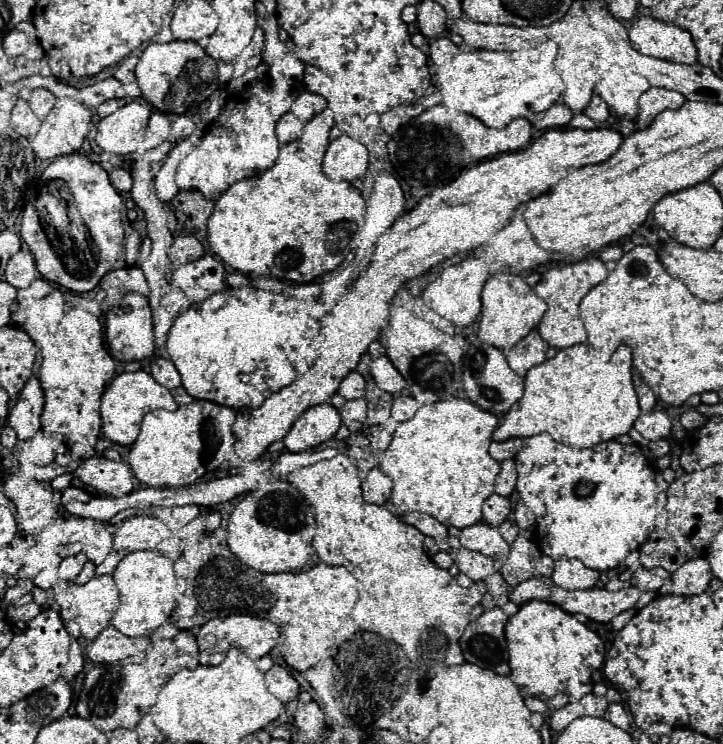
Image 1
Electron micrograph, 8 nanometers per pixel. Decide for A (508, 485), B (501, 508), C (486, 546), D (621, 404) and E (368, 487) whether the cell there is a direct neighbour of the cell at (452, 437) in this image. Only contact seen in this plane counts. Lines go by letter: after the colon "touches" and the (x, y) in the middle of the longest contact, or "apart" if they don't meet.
A: touches (496, 475)
B: touches (483, 502)
C: touches (471, 523)
D: touches (495, 429)
E: touches (389, 477)

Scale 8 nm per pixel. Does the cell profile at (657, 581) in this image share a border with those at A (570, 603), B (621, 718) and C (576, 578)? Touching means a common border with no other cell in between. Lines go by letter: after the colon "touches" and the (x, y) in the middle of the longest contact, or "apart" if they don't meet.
A: touches (637, 587)
B: apart
C: apart

